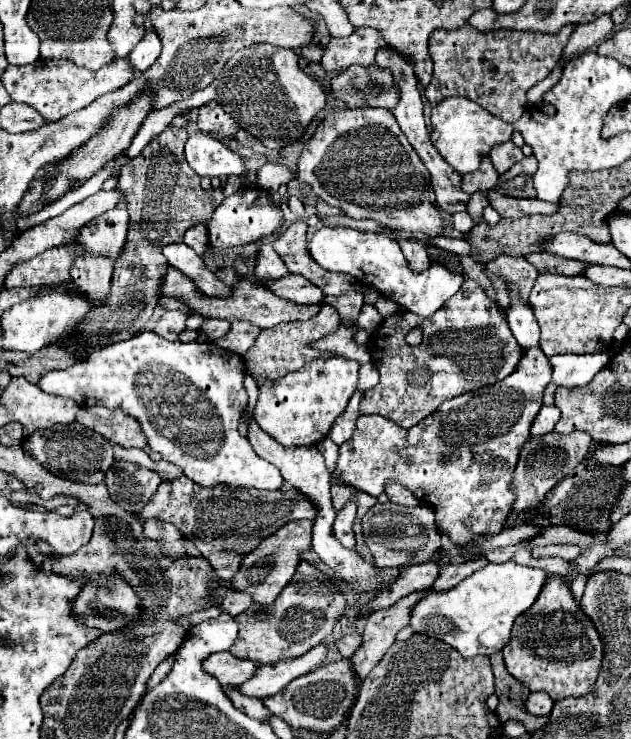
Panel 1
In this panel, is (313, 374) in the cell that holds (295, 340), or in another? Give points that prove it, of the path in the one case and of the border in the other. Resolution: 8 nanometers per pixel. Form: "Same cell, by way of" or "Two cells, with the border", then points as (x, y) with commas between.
Two cells, with the border (283, 376), (299, 371), (302, 367), (308, 366), (308, 363), (312, 364), (313, 360), (333, 359), (335, 357)

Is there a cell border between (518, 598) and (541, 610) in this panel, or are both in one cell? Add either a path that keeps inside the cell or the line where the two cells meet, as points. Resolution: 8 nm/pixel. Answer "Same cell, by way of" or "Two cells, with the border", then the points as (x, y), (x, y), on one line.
Two cells, with the border (501, 651), (510, 640), (514, 621), (536, 602), (549, 574)

